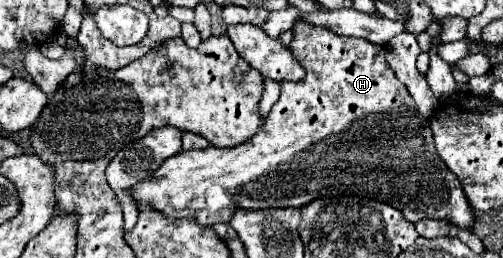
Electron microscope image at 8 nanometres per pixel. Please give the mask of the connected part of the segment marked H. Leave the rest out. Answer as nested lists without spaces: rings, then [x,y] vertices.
[[[296,22],[294,32],[290,50],[302,62],[306,78],[302,82],[282,82],[280,98],[256,136],[236,148],[208,146],[204,150],[180,152],[168,158],[152,178],[132,188],[136,204],[152,204],[158,212],[172,218],[194,214],[198,224],[214,226],[232,220],[236,208],[302,208],[324,196],[362,196],[398,208],[408,222],[422,218],[454,218],[456,226],[472,228],[474,214],[462,184],[438,156],[428,118],[422,118],[420,112],[416,112],[416,102],[408,96],[408,90],[394,76],[386,60],[382,60],[384,46],[364,38],[336,36],[332,30],[306,22]]]

